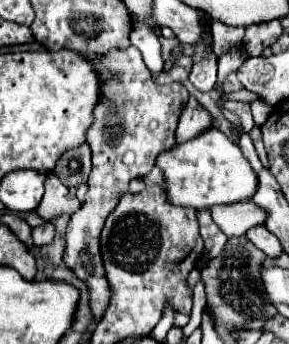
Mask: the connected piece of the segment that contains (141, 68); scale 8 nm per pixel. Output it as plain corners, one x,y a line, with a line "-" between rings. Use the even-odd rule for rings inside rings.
128,47
124,51
110,51
104,59
94,61
104,79
104,95
94,111
92,129
88,129
88,145
92,149
92,173
88,179
88,193
82,207
72,215
66,229
66,265
90,287
90,303
96,321
100,321
110,291
104,279
100,259
100,227
116,207
122,193
128,191
128,183
134,177
144,177
152,171
156,155
174,147
174,131
178,125
180,109
188,103
188,91
180,83
158,85
152,79
140,51

